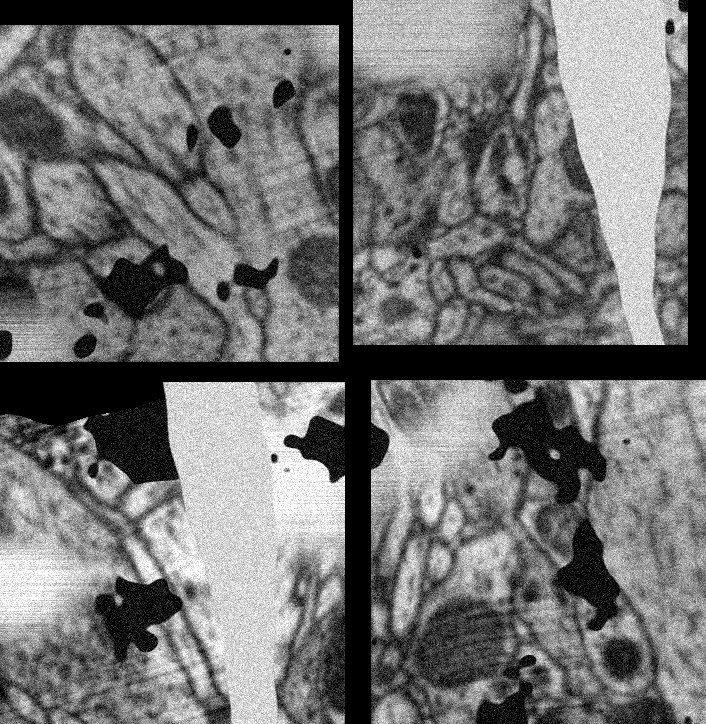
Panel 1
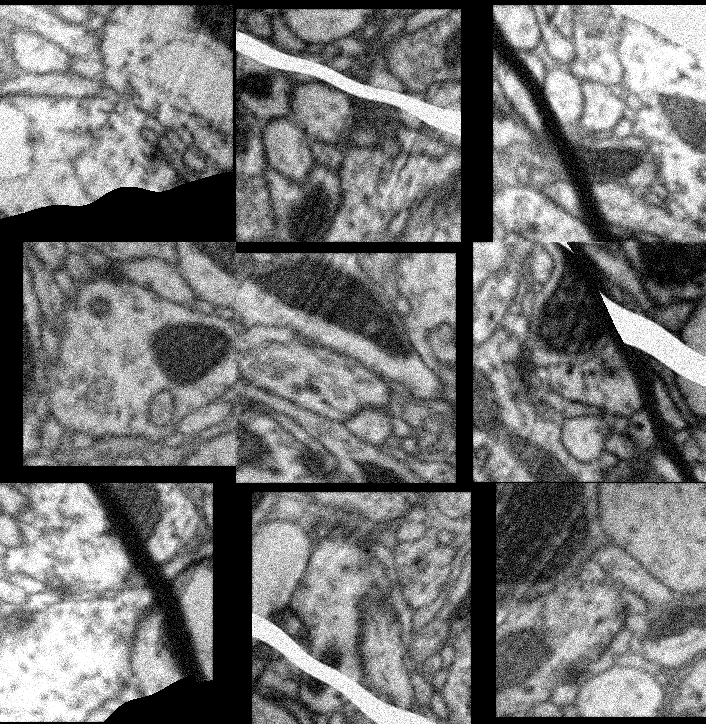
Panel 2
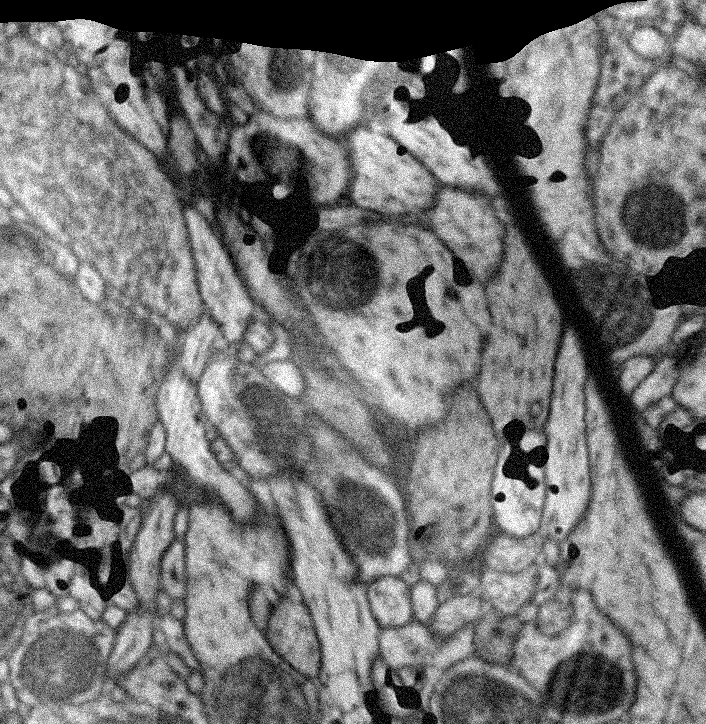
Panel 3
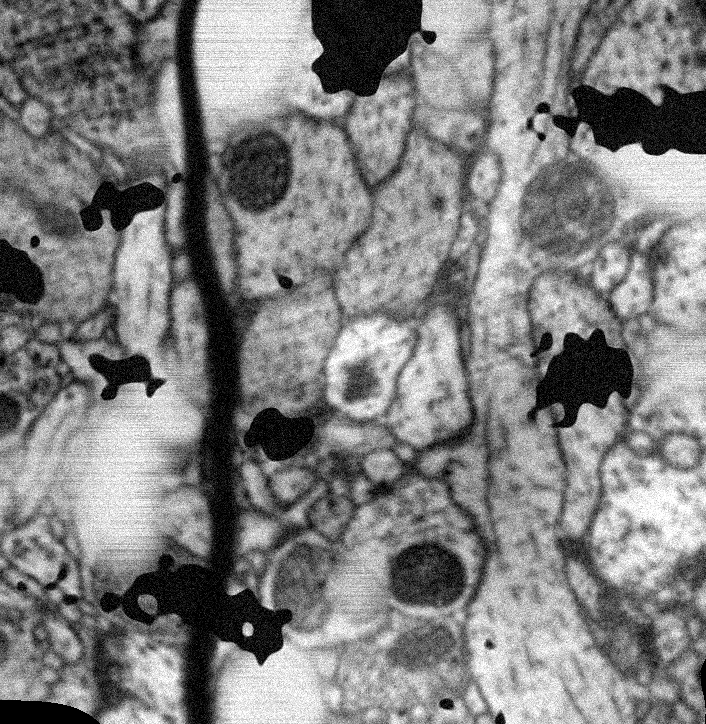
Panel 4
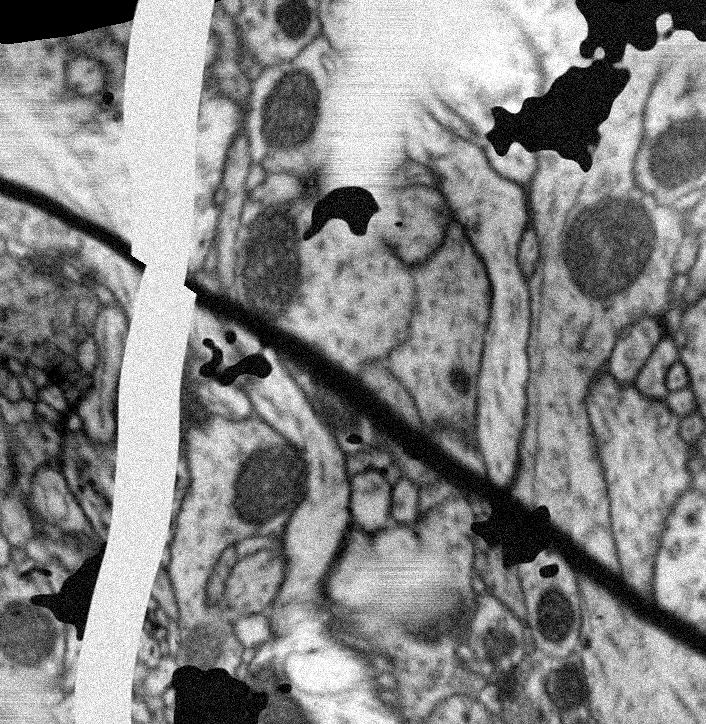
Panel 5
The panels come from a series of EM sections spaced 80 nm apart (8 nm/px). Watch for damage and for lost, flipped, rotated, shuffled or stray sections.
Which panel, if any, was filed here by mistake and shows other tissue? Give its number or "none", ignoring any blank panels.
2

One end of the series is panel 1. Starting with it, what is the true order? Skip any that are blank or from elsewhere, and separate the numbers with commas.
1, 5, 3, 4

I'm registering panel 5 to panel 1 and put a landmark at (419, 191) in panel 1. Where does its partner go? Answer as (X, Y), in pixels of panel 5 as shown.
(6, 475)

